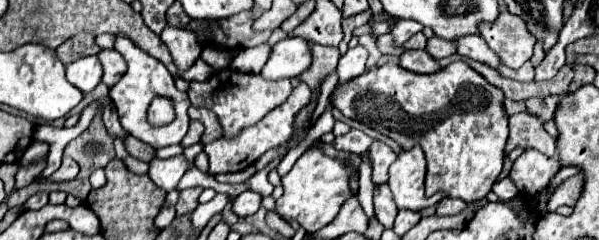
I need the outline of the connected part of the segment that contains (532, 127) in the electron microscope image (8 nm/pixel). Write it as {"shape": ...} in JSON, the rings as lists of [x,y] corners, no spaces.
{"shape":[[[517,113],[509,117],[509,139],[507,139],[505,155],[509,155],[515,147],[521,147],[523,151],[537,149],[547,157],[555,155],[555,139],[529,113]]]}

